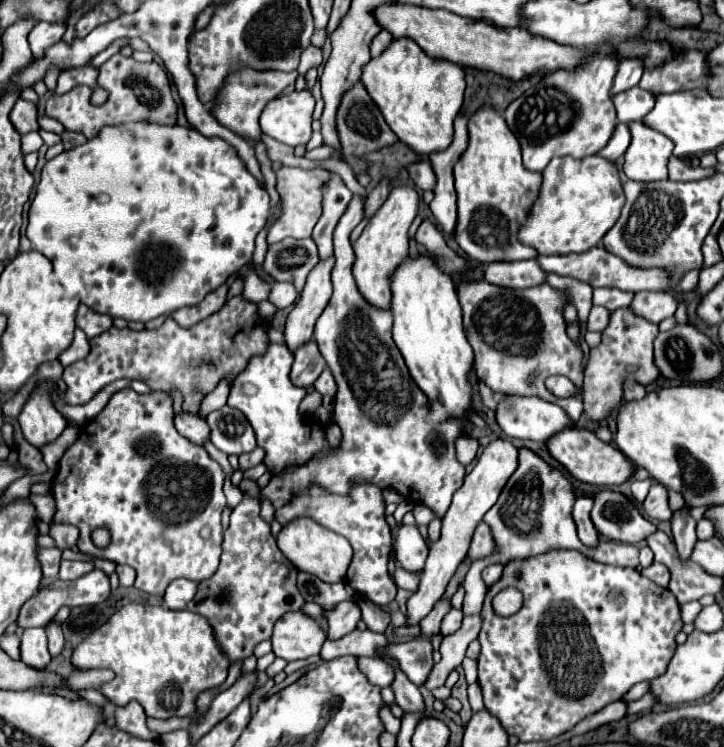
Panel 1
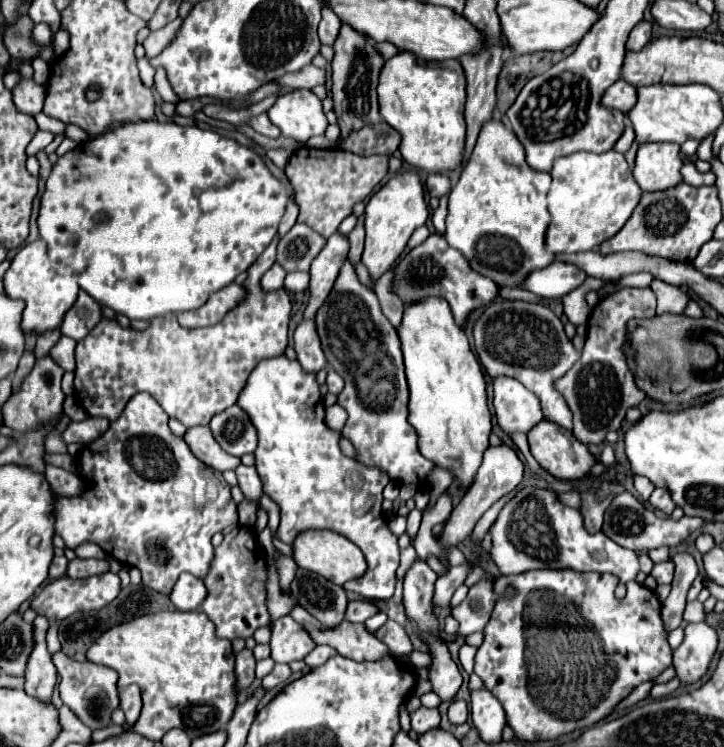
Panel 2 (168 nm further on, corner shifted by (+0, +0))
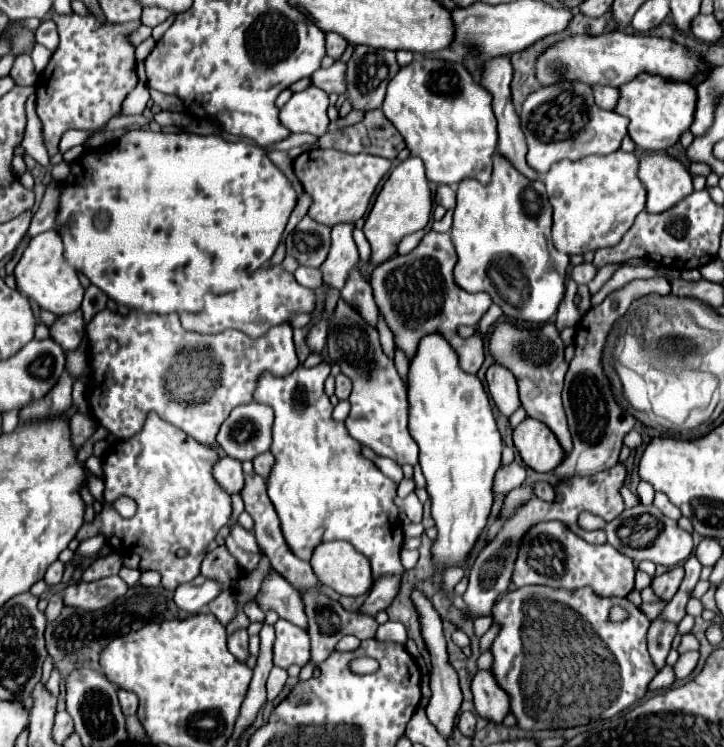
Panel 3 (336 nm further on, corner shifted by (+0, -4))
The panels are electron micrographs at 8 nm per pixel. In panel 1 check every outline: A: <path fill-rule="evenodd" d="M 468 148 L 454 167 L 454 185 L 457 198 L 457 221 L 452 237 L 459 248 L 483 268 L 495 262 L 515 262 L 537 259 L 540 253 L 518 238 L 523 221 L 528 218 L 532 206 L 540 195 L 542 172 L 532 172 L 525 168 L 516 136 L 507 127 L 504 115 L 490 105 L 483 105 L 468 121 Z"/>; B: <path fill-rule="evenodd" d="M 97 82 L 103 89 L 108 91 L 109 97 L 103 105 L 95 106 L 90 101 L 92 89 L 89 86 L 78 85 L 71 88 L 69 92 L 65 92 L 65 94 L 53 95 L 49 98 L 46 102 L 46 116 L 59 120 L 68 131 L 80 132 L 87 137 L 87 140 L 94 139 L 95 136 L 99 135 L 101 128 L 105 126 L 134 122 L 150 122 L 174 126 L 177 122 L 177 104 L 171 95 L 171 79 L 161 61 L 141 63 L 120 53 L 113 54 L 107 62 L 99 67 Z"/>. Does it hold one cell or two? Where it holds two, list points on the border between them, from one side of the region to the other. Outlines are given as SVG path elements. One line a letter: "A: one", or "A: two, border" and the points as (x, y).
A: one
B: one

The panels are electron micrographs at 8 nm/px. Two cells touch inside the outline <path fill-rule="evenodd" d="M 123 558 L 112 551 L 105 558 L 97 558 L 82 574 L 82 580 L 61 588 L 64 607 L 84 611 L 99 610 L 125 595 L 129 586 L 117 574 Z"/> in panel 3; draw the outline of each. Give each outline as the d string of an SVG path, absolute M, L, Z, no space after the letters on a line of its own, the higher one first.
M112 551L105 558L97 558L82 574L82 581L94 582L103 578L117 575L123 567L123 558L119 553Z
M118 575L94 582L71 582L60 590L64 607L99 610L127 593L129 586L125 583Z

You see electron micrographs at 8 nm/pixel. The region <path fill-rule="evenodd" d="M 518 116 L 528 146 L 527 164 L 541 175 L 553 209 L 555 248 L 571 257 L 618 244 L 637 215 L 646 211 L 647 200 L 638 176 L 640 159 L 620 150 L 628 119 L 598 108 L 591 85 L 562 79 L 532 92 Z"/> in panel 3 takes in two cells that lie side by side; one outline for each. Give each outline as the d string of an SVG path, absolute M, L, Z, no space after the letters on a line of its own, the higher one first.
M561 79L560 82L553 83L551 86L539 87L525 99L518 116L528 146L527 164L541 176L560 160L577 161L589 155L606 155L620 150L623 137L628 135L628 119L611 110L598 108L594 102L591 85L578 81Z
M616 150L606 155L589 155L577 161L560 160L541 176L553 209L552 239L557 250L571 257L615 246L623 239L637 215L646 211L647 189L638 176L639 164L640 159L633 152Z

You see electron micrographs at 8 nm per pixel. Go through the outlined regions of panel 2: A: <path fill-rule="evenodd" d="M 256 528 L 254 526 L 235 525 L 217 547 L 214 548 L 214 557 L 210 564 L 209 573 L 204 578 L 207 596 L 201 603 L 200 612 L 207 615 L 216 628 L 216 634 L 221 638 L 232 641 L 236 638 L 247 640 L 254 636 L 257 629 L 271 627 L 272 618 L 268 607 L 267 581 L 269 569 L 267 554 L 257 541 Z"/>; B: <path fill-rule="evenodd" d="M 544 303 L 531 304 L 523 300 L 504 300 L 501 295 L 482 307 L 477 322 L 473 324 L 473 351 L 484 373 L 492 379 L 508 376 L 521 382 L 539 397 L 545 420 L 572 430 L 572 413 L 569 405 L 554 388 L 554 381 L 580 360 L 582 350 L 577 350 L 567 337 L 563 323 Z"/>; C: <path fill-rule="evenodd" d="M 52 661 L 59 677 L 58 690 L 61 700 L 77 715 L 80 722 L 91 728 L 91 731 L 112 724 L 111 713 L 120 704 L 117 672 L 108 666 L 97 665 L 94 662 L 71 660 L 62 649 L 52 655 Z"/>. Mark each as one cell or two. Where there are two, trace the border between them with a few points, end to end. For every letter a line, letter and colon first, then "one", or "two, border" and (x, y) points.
A: one
B: one
C: one

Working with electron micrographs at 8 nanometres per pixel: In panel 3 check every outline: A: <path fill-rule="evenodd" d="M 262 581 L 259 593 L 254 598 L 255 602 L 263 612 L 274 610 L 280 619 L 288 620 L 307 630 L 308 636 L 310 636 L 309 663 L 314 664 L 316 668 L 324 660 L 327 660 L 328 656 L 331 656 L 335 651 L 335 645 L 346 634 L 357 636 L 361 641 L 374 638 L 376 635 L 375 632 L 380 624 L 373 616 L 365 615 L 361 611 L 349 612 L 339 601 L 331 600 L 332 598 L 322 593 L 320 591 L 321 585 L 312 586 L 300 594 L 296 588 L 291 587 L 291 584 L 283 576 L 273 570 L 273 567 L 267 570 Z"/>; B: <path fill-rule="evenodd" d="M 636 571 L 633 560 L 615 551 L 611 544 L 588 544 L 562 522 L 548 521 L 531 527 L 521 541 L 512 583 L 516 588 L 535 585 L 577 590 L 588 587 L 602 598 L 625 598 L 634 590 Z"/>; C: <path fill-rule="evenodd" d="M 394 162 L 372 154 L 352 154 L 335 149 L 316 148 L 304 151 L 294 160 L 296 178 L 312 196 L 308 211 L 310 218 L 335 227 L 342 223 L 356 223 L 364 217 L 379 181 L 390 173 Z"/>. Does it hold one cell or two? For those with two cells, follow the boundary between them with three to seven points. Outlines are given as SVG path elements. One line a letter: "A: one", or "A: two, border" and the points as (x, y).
A: two, border (301, 594), (300, 598), (307, 618), (307, 628)
B: one
C: one

